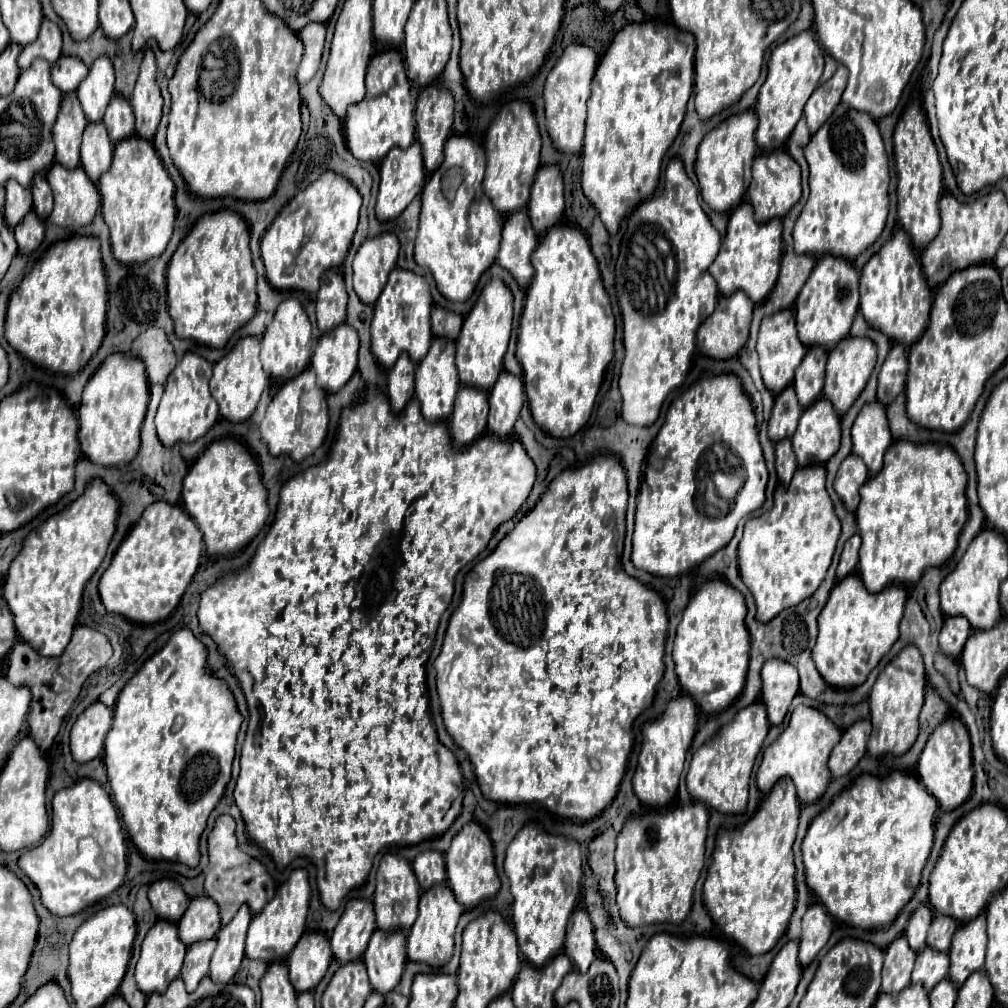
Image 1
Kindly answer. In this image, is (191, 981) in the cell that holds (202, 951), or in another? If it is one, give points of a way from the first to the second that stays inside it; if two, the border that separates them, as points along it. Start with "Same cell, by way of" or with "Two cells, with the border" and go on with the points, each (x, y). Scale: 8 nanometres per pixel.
Same cell, by way of (200, 967)

